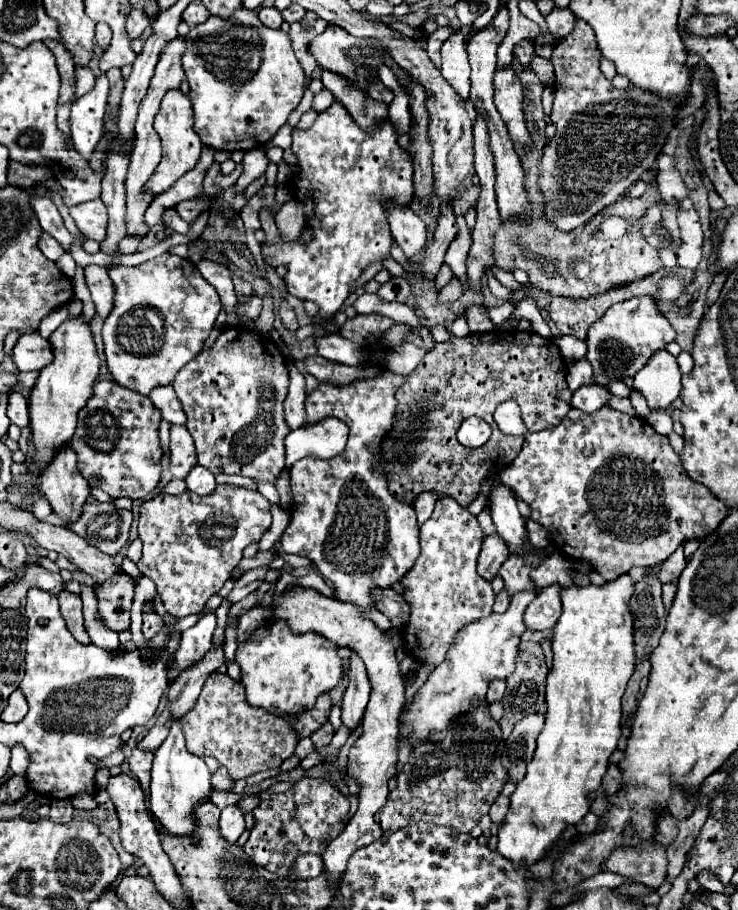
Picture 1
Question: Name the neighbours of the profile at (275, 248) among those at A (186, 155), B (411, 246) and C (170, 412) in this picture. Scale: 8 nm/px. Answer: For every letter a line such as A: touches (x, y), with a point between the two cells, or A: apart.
A: apart
B: touches (389, 223)
C: apart

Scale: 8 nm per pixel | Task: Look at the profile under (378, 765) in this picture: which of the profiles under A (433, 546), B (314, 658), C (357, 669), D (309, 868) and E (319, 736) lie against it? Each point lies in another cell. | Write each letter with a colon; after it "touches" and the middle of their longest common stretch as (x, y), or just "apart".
A: touches (401, 639)
B: touches (304, 633)
C: touches (368, 679)
D: touches (322, 863)
E: apart

